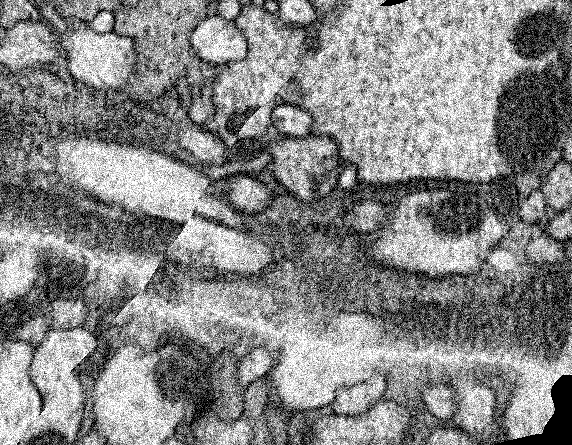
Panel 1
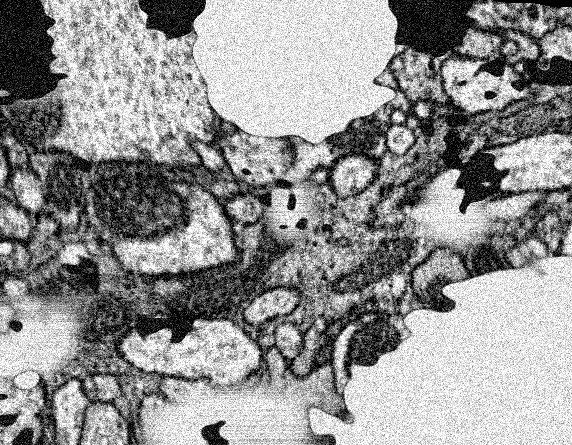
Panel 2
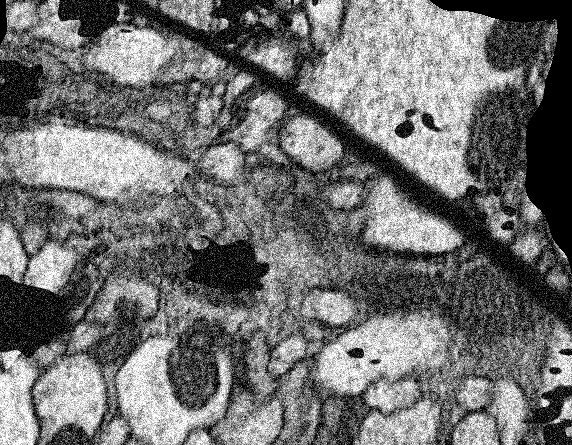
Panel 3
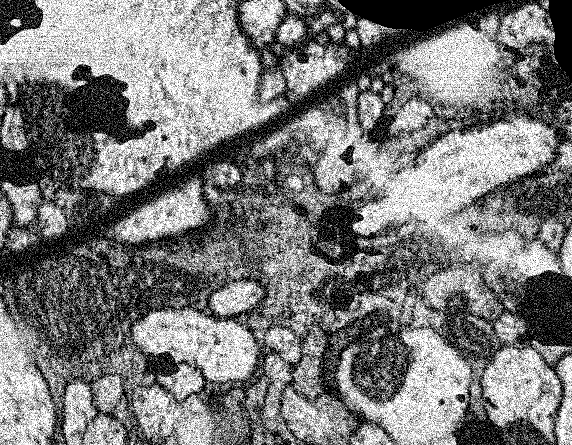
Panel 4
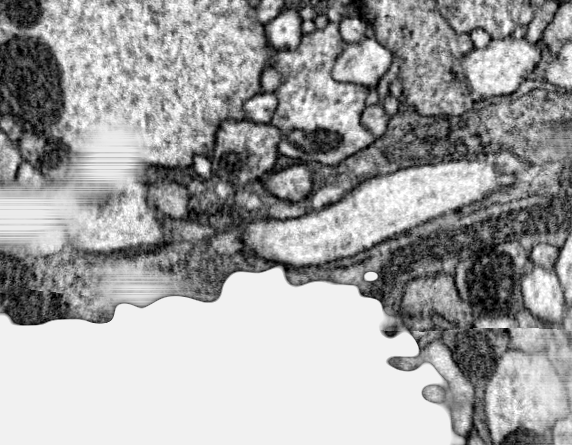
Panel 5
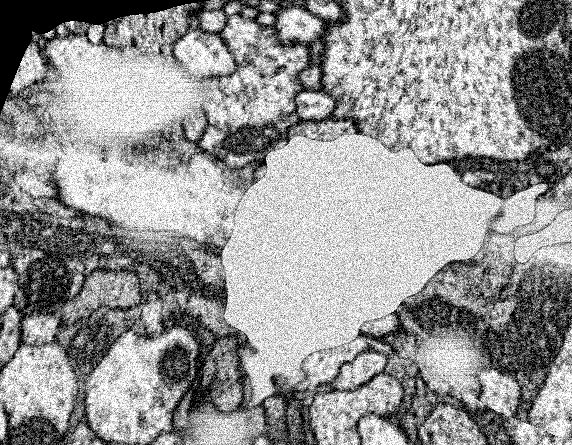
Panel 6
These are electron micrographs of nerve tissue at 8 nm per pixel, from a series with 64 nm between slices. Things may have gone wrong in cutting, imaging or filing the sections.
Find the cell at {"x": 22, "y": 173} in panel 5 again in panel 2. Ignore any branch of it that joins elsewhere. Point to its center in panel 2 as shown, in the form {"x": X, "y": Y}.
{"x": 28, "y": 190}

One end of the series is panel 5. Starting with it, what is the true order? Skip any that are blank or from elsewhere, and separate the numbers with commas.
5, 6, 1, 4, 3, 2

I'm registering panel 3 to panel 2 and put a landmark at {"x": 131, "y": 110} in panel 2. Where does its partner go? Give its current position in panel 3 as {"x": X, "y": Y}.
{"x": 401, "y": 147}

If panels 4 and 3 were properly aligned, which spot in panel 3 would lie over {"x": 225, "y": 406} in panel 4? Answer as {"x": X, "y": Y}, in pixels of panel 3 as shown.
{"x": 339, "y": 421}

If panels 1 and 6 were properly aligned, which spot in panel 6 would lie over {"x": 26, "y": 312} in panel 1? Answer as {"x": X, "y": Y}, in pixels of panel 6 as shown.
{"x": 3, "y": 326}

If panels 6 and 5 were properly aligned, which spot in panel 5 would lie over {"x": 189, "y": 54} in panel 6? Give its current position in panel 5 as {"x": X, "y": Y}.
{"x": 374, "y": 61}

